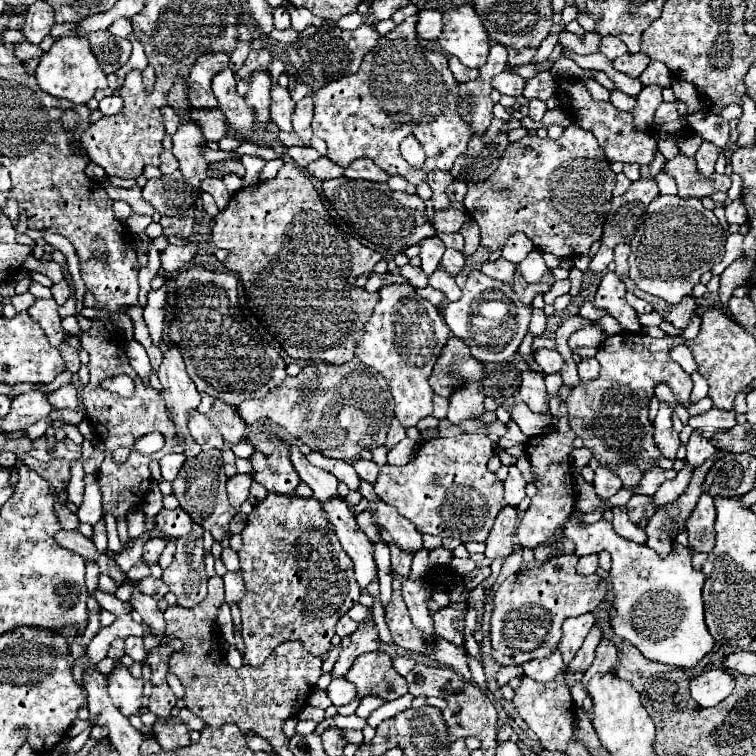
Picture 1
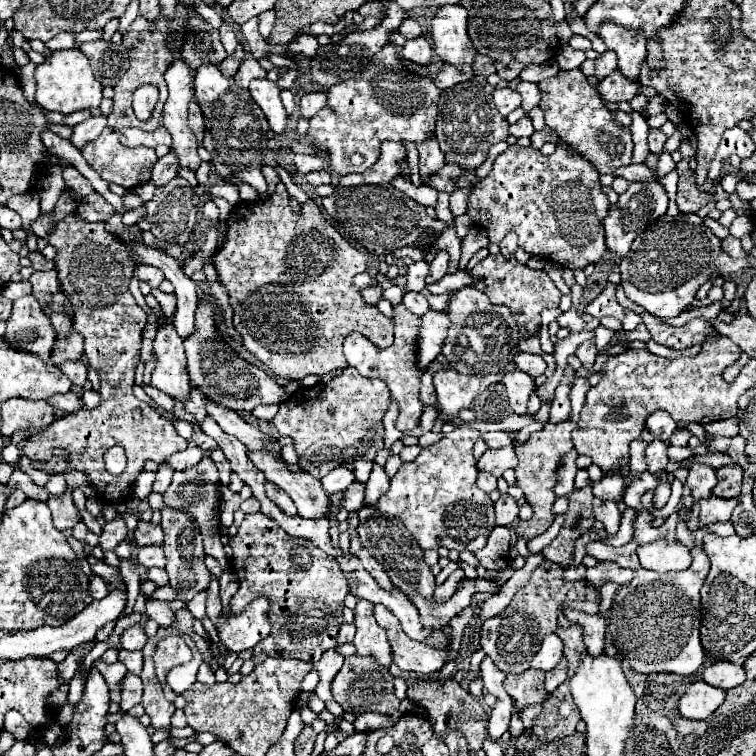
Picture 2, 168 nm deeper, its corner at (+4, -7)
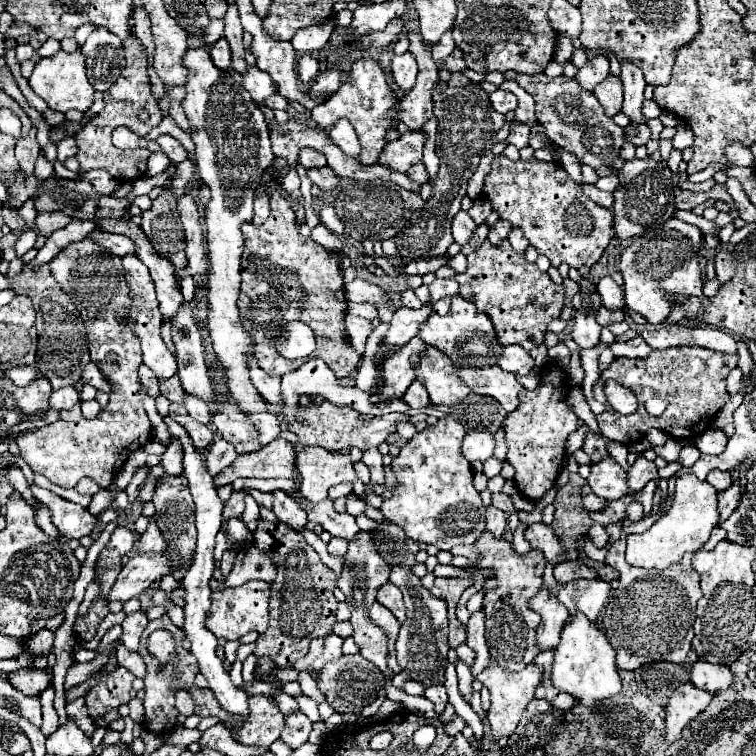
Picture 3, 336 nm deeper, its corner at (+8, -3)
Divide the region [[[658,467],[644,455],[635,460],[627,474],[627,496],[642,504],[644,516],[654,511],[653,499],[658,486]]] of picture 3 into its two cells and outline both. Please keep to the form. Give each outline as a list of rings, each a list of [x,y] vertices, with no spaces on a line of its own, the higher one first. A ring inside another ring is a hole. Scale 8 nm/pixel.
[[[644,455],[635,460],[627,474],[627,496],[635,498],[647,487],[647,483],[658,478],[658,467],[652,461],[648,461]]]
[[[653,479],[647,483],[647,487],[641,491],[641,494],[637,494],[635,497],[635,500],[642,504],[641,506],[643,507],[644,516],[648,516],[654,511],[655,507],[652,504],[652,500],[654,499],[654,493],[656,493],[656,490],[659,488],[658,484],[658,480]]]

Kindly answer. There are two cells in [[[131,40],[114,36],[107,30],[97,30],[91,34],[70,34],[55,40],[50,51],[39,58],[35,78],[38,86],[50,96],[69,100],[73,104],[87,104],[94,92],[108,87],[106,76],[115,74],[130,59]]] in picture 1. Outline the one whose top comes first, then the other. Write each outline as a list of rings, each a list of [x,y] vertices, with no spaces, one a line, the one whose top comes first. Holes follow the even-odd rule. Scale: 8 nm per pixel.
[[[97,30],[86,34],[92,53],[97,58],[104,74],[115,74],[130,59],[131,40],[114,36],[107,30]]]
[[[70,34],[55,40],[50,51],[39,58],[35,78],[38,86],[50,96],[69,100],[73,104],[87,104],[94,92],[108,87],[106,77],[100,63],[92,53],[88,39],[83,35]]]

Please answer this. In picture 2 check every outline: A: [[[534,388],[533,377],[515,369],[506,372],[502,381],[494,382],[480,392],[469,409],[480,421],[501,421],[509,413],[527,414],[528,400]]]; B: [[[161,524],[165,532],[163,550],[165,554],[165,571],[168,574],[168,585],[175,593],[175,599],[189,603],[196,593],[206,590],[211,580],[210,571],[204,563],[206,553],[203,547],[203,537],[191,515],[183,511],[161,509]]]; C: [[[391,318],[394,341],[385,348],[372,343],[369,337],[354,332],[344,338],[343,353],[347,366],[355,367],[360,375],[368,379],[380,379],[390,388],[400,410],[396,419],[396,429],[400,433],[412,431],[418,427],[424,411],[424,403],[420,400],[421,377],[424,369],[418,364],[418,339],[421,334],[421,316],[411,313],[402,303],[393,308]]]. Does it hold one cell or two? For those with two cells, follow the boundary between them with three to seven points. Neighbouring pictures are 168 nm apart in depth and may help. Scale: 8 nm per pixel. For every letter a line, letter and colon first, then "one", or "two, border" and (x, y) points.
A: one
B: one
C: one

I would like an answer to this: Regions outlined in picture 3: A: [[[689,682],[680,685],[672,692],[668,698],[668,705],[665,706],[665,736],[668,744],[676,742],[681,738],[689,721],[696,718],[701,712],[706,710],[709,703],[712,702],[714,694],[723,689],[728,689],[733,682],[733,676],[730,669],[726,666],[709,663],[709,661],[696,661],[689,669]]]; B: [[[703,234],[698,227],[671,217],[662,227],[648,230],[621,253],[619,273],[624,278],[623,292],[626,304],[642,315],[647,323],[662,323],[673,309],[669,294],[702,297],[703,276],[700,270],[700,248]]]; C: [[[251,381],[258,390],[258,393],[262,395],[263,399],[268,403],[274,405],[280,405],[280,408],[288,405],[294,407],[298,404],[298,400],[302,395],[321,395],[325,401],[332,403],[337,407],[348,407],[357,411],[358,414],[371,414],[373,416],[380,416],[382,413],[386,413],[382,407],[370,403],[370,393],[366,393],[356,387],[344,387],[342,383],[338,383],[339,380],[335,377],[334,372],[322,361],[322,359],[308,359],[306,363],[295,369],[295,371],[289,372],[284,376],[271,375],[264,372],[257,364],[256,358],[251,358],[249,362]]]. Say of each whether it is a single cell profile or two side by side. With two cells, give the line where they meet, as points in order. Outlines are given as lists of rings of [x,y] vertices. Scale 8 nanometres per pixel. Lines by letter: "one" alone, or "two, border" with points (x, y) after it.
A: two, border (689, 682), (701, 688), (713, 694)
B: one
C: two, border (281, 376), (280, 395), (285, 404)

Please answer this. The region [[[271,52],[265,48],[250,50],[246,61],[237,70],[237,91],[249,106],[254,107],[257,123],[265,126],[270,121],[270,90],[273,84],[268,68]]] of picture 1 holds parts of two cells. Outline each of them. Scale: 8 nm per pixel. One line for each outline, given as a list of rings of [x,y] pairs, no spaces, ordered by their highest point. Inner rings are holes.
[[[265,48],[261,50],[251,49],[244,64],[235,73],[237,79],[249,79],[249,76],[253,76],[254,71],[268,71],[271,57],[271,52]]]
[[[254,71],[249,79],[237,79],[237,91],[249,106],[254,107],[257,123],[265,126],[270,121],[270,90],[273,81],[268,71]]]

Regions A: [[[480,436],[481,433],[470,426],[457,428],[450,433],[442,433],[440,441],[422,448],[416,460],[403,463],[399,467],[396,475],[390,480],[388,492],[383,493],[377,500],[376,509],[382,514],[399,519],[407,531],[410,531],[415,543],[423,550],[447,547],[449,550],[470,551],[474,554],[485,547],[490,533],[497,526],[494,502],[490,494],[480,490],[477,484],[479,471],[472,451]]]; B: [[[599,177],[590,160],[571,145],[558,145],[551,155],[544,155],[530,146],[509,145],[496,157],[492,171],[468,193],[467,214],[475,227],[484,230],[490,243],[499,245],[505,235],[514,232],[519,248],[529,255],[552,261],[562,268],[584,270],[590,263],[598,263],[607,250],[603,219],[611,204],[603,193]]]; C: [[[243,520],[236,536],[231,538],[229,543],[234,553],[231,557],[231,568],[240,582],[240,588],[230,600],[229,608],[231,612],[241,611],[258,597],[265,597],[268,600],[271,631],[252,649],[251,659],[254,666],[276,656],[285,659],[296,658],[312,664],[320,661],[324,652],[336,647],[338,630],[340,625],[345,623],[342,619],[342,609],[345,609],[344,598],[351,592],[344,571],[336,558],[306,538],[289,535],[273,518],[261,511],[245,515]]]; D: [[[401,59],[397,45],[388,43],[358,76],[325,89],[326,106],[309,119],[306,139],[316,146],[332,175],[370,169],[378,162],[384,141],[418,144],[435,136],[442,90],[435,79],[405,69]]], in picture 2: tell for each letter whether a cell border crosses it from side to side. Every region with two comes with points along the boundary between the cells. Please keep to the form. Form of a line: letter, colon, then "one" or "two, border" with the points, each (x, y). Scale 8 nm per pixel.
A: one
B: one
C: one
D: one

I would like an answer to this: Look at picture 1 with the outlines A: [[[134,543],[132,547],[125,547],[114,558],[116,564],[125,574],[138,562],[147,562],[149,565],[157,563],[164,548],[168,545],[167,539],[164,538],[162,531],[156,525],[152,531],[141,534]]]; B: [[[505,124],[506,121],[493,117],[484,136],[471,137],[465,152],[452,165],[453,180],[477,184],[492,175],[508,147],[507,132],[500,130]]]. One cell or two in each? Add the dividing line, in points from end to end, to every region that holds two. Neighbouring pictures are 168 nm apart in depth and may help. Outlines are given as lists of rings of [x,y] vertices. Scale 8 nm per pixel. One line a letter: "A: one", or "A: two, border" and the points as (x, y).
A: two, border (163, 538), (159, 536), (151, 537), (142, 546), (143, 560)
B: one

